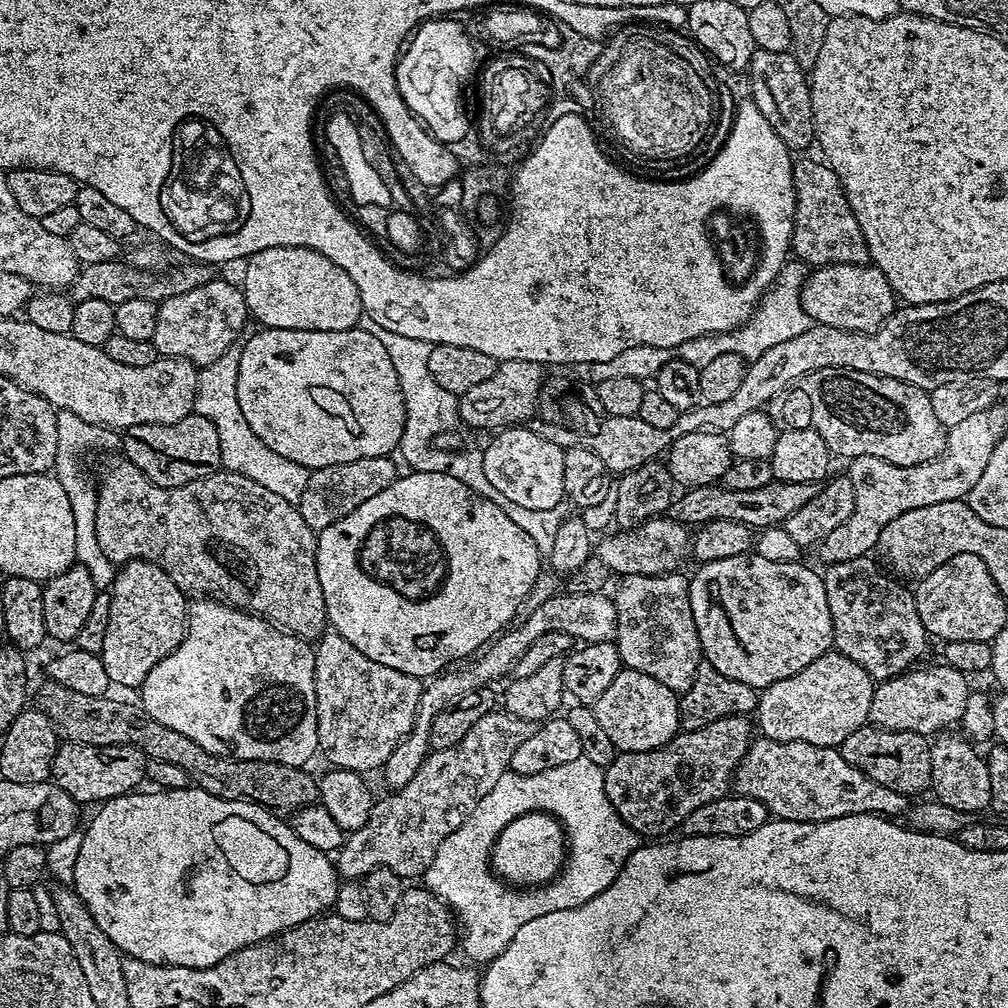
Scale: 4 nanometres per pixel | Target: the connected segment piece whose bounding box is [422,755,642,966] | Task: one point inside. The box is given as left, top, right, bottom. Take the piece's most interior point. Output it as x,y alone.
598,844

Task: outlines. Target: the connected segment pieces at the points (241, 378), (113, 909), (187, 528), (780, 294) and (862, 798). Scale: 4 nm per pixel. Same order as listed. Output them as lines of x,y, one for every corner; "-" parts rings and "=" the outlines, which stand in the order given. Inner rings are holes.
359,326
348,330
300,330
274,329
261,327
252,337
244,340
242,358
238,362
238,404
242,406
242,418
250,422
250,430
274,450
274,454
282,454
282,458
290,458
290,462
298,462
298,466
309,470
358,462
358,458
378,458
392,456
399,449
400,439
406,426
406,406
402,386
398,382
398,370
394,370
394,362
390,362
390,354
386,354
386,346
378,342
374,334
=
195,786
144,791
137,790
126,796
105,800
93,811
97,812
93,814
88,829
84,828
82,832
81,849
78,851
72,880
82,902
86,902
86,910
94,914
94,922
102,926
106,938
110,938
110,942
114,942
114,946
125,957
166,966
209,968
238,950
249,948
252,944
261,944
263,940
268,940
272,936
279,936
286,929
298,926
307,920
314,920
333,907
338,887
333,857
322,850
314,850
314,846
308,845
307,842
302,842
302,838
294,834
287,819
281,818
277,813
267,812
257,804
218,798
214,794
206,794
206,790
=
123,458
117,460
117,464
105,474
104,481
99,481
96,489
98,546
102,546
102,554
106,554
106,558
110,558
112,564
119,566
128,564
132,560
145,560
166,570
166,574
170,574
171,580
174,581
174,586
181,588
185,594
191,594
196,598
220,600
232,608
240,608
243,612
260,616
275,628
279,628
280,631
288,633
289,636
299,636
302,640
312,642
324,635
328,624
328,615
326,614
326,602
322,598
322,582
318,582
317,533
310,526
306,526
306,518
302,518
297,505
286,502
286,498
278,498
278,494
266,490
266,486
258,486
258,482
252,481
251,478
227,470
215,472
201,480
186,482
182,486
163,488
150,482
150,478
146,478
146,474
142,474
142,470
138,470
138,466
134,466
130,461
=
795,258
789,259
782,271
777,274
775,285
769,288
768,295
761,300
759,308
754,313
754,319
748,323
748,332
744,332
744,336
736,336
731,330
690,339
680,345
679,359
689,361
692,366
700,369
721,354
735,353
735,348
744,348
744,359
751,362
757,360
766,350
770,350
770,346
778,346
778,342
787,342
790,338
798,338
798,334
811,328
814,323
806,314
800,301
800,290
805,279
806,265
804,261
-
752,332
760,332
760,340
756,340
756,336
752,336
=
765,736
753,739
746,758
742,758
742,762
736,767
734,788
746,798
758,798
758,802
762,802
762,806
766,806
775,819
811,824
867,812
872,812
875,816
896,818
906,808
905,797
900,796
898,790
890,790
890,786
882,786
882,782
874,782
874,778
862,774
862,770
850,766
850,762
842,758
839,748
810,746
810,742
778,742

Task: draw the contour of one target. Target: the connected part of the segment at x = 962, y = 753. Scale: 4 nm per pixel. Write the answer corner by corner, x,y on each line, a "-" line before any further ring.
945,730
931,741
930,766
932,767
932,787
935,799
941,800
953,810
969,814
987,809
992,802
990,770
981,749
967,736
956,730

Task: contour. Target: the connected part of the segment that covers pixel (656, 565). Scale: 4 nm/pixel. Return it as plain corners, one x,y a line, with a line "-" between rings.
669,516
656,517
635,528
616,532
601,541
599,539
594,554
613,575
619,577
634,574
660,576
662,573
675,571
691,549
692,536
687,525
680,524

